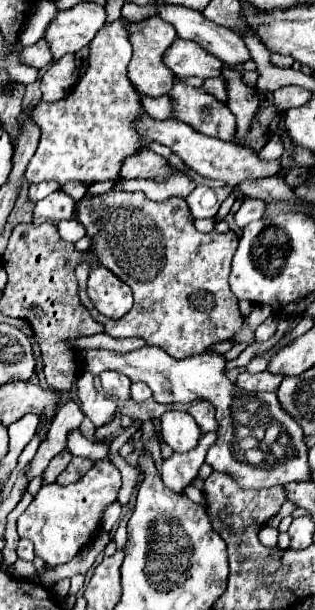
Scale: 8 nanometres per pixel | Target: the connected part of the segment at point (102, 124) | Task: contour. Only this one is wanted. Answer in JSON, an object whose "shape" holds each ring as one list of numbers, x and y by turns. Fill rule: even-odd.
{"shape":[[117,19,97,31,89,43,89,69,63,101,41,101,35,107,41,141,37,153,27,165,25,177,31,183,41,181,107,181,117,179,123,161,145,147,133,123,143,115,141,95,127,79,131,43,127,37,127,19]]}

